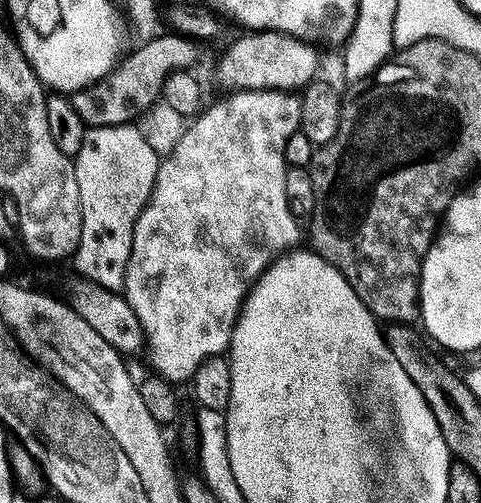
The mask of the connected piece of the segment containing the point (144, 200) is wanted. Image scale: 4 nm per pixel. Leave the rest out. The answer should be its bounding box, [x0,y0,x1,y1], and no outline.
[73,125,161,292]

